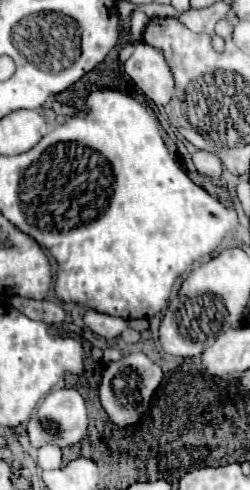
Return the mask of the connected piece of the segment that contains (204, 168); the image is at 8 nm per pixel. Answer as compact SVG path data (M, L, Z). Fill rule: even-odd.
M198 150L194 154L194 166L200 174L210 176L212 180L218 180L222 176L222 162L216 154L206 152L206 150Z

